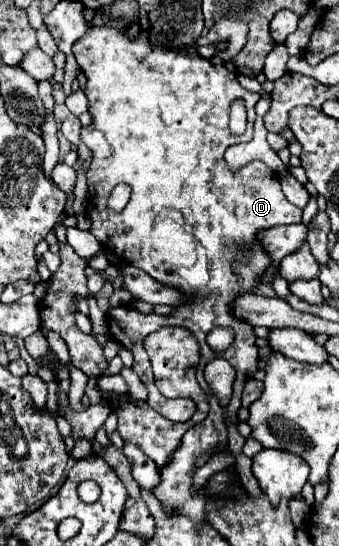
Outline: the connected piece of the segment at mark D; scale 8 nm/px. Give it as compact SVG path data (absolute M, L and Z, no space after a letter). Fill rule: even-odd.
M222 18L214 22L206 36L200 36L196 44L182 50L150 48L146 34L142 34L140 40L128 40L124 32L106 26L92 26L84 38L74 44L78 66L88 78L84 92L90 100L90 114L94 116L92 126L82 128L80 132L82 142L94 154L86 174L90 194L86 214L92 220L90 232L106 252L144 270L166 286L180 288L186 294L186 300L168 316L143 314L124 305L108 312L110 334L122 346L132 350L132 370L146 384L150 392L146 402L156 412L168 412L168 404L172 404L172 400L162 398L154 384L150 360L146 360L148 356L142 344L144 338L160 326L182 326L190 330L200 344L198 376L202 390L208 394L210 412L202 422L202 428L192 426L184 434L182 444L172 452L166 468L160 468L160 484L152 490L164 516L182 514L196 526L208 522L206 504L210 502L210 494L206 494L204 486L192 486L196 460L204 454L212 454L216 448L228 448L228 422L232 420L234 426L240 424L238 410L242 386L258 370L254 326L236 318L232 304L238 294L248 294L258 286L262 274L272 264L270 254L260 244L258 232L278 224L302 222L302 210L286 200L278 174L264 162L254 160L238 172L232 172L224 162L228 146L248 142L252 138L252 124L256 118L254 104L260 100L260 94L242 88L238 76L224 68L224 64L235 57L235 52L244 48L246 34L248 28L242 20ZM220 42L226 42L226 48L214 58L208 60L196 54L198 46L218 46ZM236 98L244 98L248 110L248 128L242 136L234 136L226 122L228 106ZM120 182L126 182L132 188L132 198L122 212L110 214L106 212L106 200L112 186ZM254 252L258 252L258 272L248 266ZM224 324L236 332L234 344L226 352L218 354L236 370L234 394L228 406L220 406L202 376L204 366L216 358L206 344L206 334L214 326Z

